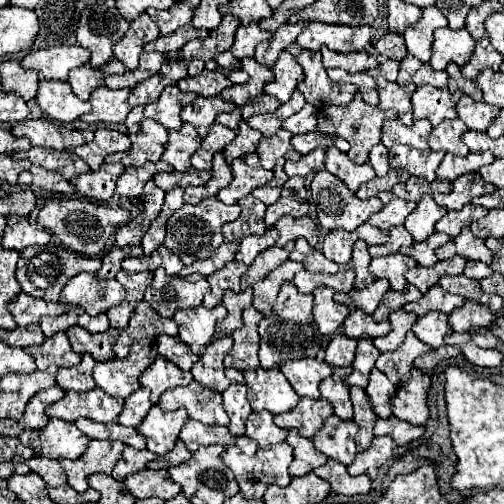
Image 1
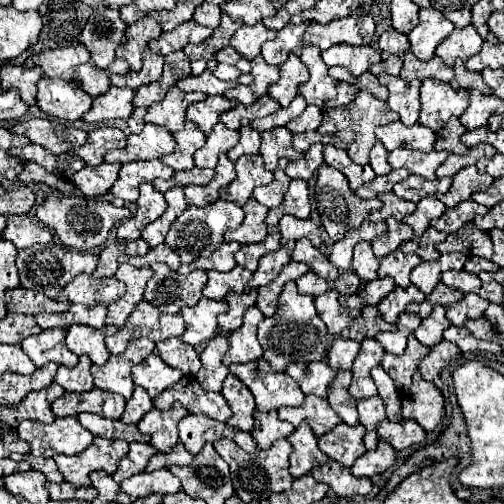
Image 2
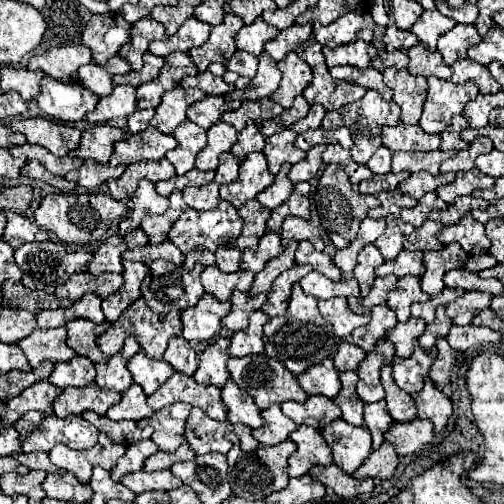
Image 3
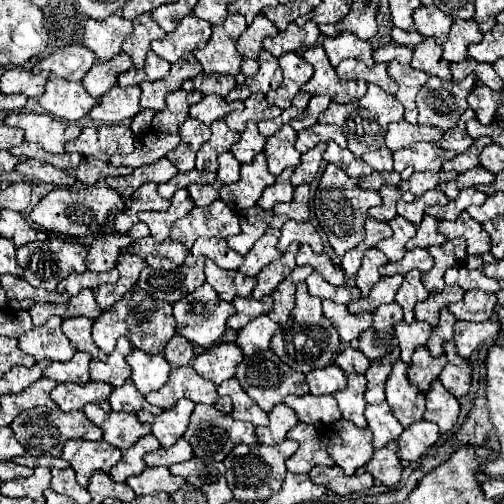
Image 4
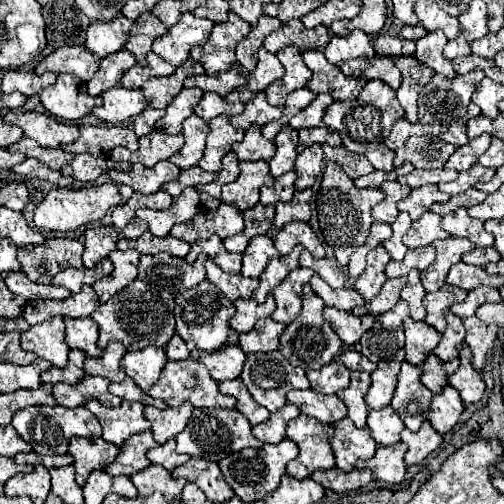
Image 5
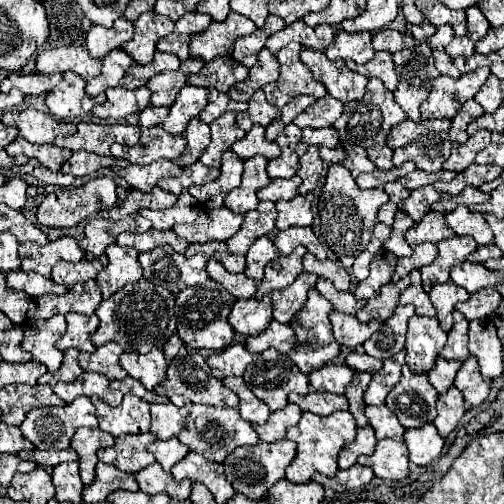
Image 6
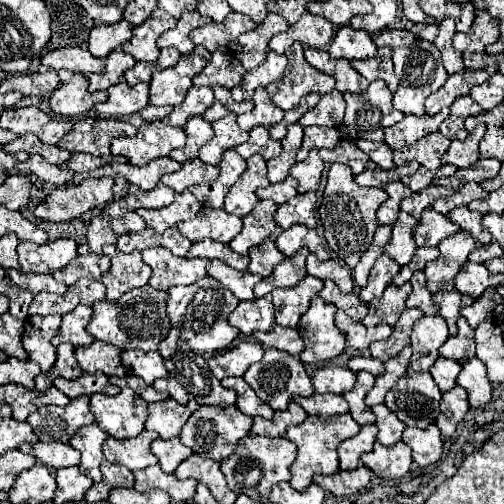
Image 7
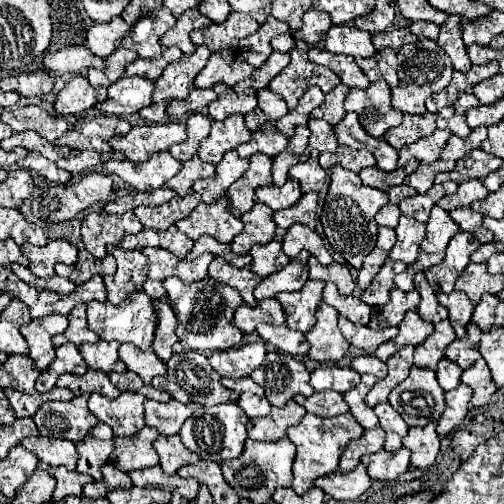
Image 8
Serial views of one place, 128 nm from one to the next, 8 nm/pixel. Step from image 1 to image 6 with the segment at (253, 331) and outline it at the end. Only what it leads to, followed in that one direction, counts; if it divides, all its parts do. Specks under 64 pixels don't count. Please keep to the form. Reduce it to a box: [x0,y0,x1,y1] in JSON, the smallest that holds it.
[246,320,296,354]

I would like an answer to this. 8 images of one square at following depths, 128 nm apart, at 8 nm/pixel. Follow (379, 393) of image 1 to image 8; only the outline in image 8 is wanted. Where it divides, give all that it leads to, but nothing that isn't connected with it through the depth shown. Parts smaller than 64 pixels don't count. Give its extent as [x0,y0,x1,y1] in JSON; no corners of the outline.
[388,368,444,426]

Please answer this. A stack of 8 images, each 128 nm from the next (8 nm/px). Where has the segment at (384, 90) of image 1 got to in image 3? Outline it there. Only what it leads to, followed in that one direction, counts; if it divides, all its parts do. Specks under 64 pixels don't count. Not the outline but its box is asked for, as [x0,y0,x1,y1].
[384,68,426,124]

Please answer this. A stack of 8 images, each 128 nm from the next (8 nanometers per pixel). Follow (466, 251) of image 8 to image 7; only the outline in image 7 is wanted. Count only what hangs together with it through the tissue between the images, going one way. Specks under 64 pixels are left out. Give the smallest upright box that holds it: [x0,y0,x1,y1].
[424,232,476,294]

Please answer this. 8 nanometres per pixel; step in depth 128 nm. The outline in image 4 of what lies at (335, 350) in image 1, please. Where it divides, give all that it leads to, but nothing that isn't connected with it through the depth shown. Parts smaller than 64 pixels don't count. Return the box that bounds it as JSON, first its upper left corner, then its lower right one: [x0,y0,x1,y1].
[336,346,370,374]

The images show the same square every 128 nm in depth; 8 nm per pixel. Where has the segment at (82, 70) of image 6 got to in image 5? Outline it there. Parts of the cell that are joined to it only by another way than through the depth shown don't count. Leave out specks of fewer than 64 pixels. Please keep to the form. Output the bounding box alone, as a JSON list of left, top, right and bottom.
[36,46,98,82]

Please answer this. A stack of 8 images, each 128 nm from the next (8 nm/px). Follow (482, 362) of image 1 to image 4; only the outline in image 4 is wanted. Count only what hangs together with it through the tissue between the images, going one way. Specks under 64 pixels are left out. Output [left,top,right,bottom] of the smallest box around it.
[454,320,500,360]

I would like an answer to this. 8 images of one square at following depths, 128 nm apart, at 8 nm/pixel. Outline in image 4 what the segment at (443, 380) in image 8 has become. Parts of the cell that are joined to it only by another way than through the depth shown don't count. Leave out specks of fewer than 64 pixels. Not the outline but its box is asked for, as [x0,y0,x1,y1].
[408,348,446,392]

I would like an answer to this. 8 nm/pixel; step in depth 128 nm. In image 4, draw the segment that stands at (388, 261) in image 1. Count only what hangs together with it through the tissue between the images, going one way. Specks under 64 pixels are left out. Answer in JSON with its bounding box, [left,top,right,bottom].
[380,248,434,276]

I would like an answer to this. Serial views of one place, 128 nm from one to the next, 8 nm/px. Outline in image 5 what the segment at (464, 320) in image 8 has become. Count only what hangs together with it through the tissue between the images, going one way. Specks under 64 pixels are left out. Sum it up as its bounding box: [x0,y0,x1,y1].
[424,284,466,332]

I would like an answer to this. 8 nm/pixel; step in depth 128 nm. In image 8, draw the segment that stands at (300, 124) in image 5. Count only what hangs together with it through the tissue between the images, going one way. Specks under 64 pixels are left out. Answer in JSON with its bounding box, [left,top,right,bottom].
[310,84,350,126]

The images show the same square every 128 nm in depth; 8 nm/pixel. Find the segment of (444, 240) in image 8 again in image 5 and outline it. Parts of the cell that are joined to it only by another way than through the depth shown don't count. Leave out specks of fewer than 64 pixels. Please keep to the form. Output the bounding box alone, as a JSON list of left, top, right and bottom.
[404,212,448,248]

